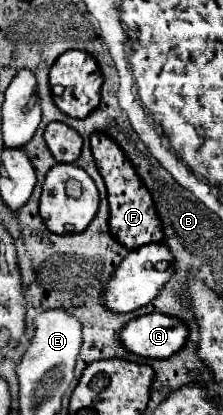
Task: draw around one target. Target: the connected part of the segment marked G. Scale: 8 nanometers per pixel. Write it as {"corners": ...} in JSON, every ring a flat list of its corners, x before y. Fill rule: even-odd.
{"corners":[[151,312,131,320,121,330,125,348,147,358,169,358,179,352,189,338,189,328,181,318]]}

